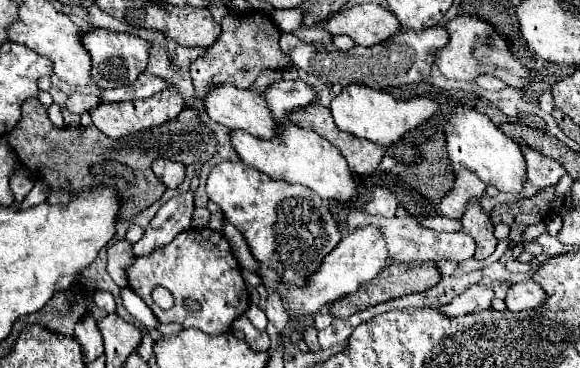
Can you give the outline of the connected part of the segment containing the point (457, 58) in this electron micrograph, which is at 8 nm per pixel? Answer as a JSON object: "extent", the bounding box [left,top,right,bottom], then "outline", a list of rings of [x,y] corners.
{"extent":[434,16,532,90],"outline":[[[458,16],[448,20],[444,28],[450,36],[450,42],[438,52],[434,52],[434,60],[438,70],[446,78],[452,78],[458,82],[474,82],[476,76],[480,74],[492,74],[514,90],[526,90],[530,86],[532,72],[518,62],[518,58],[510,52],[506,40],[488,22],[476,16]]]}

